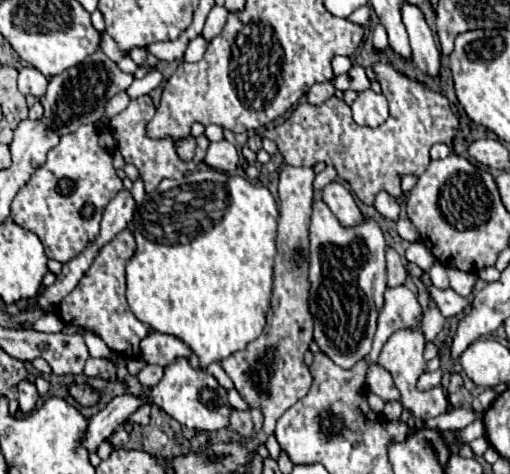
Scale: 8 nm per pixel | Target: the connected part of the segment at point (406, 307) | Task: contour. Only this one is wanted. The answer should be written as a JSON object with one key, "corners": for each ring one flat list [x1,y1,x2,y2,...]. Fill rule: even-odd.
{"corners":[[387,287,385,303,379,311,377,319,377,333,373,341,373,349,369,353,371,361,377,361,383,343,391,337,393,331,401,327,419,327,421,321,413,321,413,293,405,287]]}

